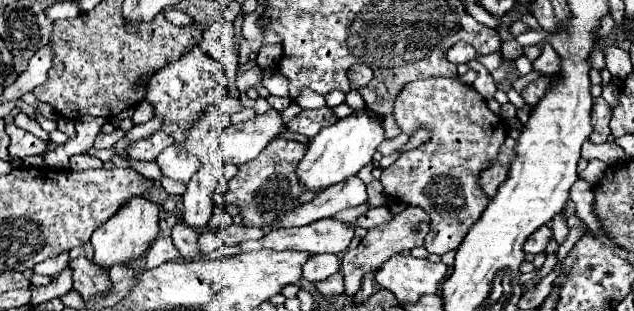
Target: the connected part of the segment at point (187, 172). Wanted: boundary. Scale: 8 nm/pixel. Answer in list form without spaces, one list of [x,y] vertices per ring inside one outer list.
[[[179,144],[165,148],[165,152],[161,152],[161,156],[157,156],[157,164],[159,164],[163,176],[173,178],[177,182],[185,182],[185,184],[201,168],[201,162],[197,160],[197,156],[187,154]]]

